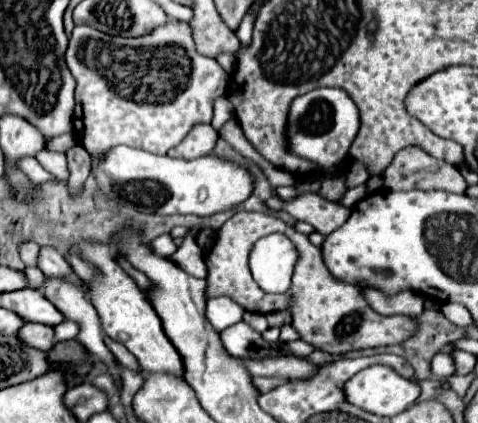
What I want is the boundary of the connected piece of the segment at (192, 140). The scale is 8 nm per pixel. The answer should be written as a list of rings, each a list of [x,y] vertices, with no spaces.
[[[199,124],[193,126],[193,130],[185,136],[183,144],[179,144],[179,150],[169,150],[171,158],[183,158],[183,160],[193,160],[193,158],[201,158],[207,156],[215,142],[217,142],[219,134],[211,128],[211,124]]]

